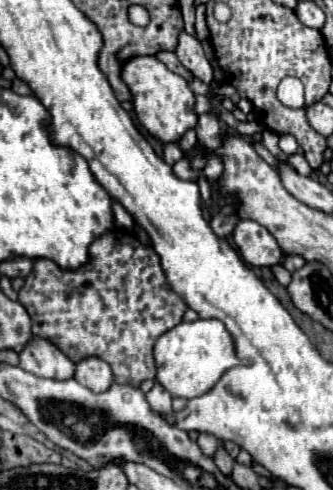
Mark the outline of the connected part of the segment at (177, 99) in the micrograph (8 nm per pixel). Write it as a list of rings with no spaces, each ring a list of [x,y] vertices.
[[[157,57],[129,59],[123,67],[121,77],[133,93],[133,107],[139,123],[159,141],[177,143],[185,131],[197,127],[197,113],[193,113],[195,93],[191,91],[187,79],[169,71]]]

